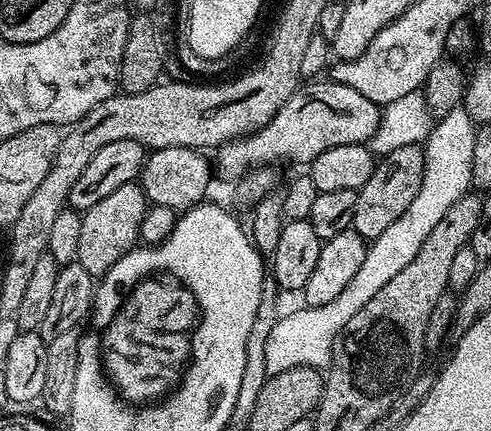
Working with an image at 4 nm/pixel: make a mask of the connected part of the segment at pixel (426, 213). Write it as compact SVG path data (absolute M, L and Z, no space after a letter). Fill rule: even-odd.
M464 110L448 112L434 123L432 132L423 144L425 169L423 170L423 186L419 186L419 194L415 194L411 206L407 206L407 210L403 210L403 214L399 214L399 218L395 218L395 222L391 222L391 226L387 226L387 230L383 230L383 234L379 234L379 238L368 241L363 266L359 266L359 271L352 276L351 282L347 282L346 288L332 302L327 302L324 306L311 306L310 308L301 306L298 307L298 312L293 312L290 316L282 315L278 319L277 325L267 337L265 357L270 376L299 366L325 370L332 365L333 353L340 341L341 333L345 331L347 322L351 322L351 318L355 318L355 314L359 314L359 310L363 310L363 306L367 306L367 302L371 302L371 298L375 298L375 294L379 290L383 290L383 286L387 286L387 282L391 282L391 278L395 278L395 274L399 274L399 270L403 270L414 260L415 254L419 254L419 249L423 246L427 234L431 234L433 227L443 219L443 214L447 214L447 209L453 203L459 202L459 198L463 198L470 191L473 182L471 178L471 166L473 165L471 150L475 150L474 131L475 122Z

